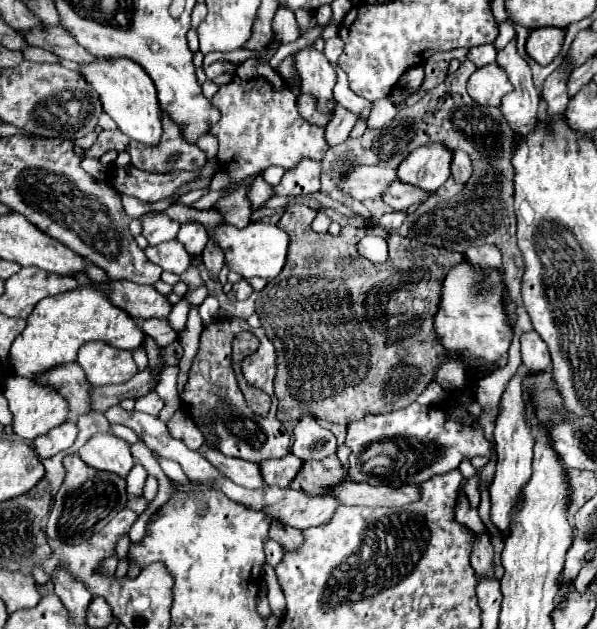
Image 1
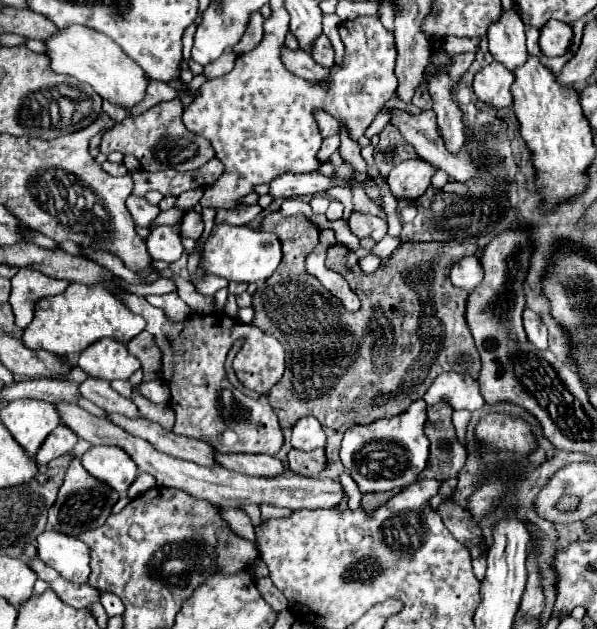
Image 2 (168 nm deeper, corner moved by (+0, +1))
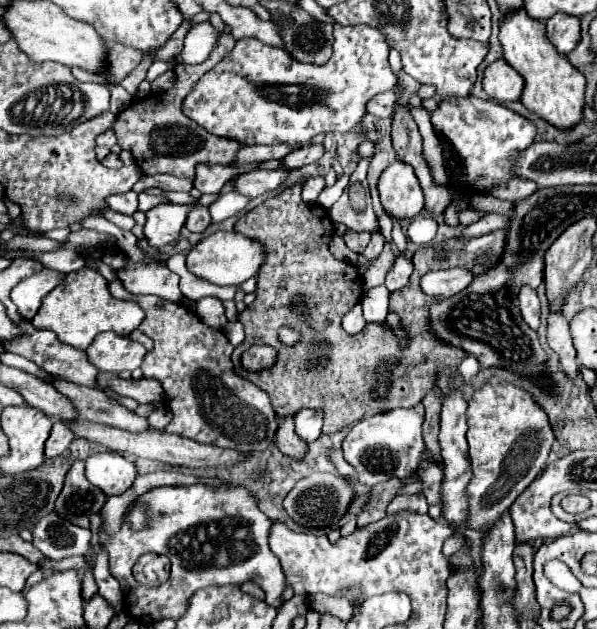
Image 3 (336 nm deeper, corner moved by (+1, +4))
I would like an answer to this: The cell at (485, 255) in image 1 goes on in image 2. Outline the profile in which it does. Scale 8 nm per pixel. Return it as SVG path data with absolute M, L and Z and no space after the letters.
M479 254L465 256L451 268L453 286L465 288L467 292L471 292L475 286L479 286L481 280L483 280L483 268L479 262Z

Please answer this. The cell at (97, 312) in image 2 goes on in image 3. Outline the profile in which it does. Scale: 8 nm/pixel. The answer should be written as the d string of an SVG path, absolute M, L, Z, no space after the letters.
M82 267L64 277L64 281L42 299L42 307L32 319L38 329L52 329L66 345L86 351L94 337L102 331L130 335L144 321L144 311L134 301L116 299L108 291L108 281L92 267Z

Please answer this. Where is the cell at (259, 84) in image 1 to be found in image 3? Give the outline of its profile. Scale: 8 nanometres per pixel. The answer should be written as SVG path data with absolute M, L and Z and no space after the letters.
M334 25L332 57L326 65L304 65L292 59L284 49L263 44L253 38L238 39L234 49L214 69L210 69L182 101L182 111L204 127L208 133L230 137L246 145L308 143L314 135L326 131L350 131L366 115L366 103L382 91L396 85L396 75L388 65L388 43L382 33L368 25L340 27Z

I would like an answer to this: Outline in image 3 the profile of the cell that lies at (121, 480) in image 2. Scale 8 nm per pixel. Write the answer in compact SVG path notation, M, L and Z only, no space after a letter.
M96 453L86 459L86 479L104 495L120 495L134 483L136 465L120 453Z

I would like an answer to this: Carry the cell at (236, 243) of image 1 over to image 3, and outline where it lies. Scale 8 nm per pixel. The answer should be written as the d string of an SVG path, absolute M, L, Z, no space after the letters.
M216 231L204 239L200 239L190 253L186 255L186 267L200 279L206 279L214 285L234 285L238 287L250 277L256 277L264 263L262 245L254 239L248 239L236 231Z

